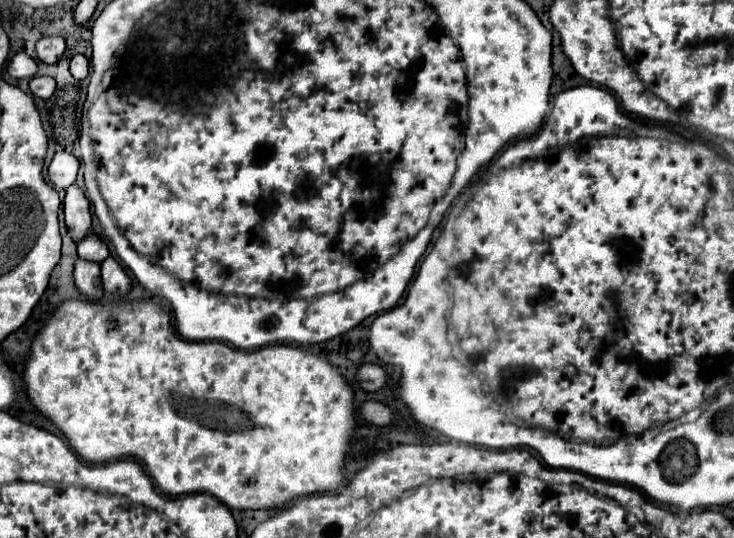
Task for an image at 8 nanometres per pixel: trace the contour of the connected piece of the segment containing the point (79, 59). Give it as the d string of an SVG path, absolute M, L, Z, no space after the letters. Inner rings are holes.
M81 54L71 58L71 74L75 80L83 80L89 74L89 60Z

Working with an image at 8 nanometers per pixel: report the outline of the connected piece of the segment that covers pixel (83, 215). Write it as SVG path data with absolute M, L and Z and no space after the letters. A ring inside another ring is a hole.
M69 186L67 196L65 196L65 224L67 232L71 232L71 238L75 242L83 240L89 230L91 230L91 210L89 210L89 200L85 194L79 190L79 186Z

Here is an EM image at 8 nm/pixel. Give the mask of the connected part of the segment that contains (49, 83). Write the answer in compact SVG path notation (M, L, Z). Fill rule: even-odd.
M35 76L35 78L29 82L29 88L31 88L33 96L43 98L43 100L51 98L51 94L55 92L55 86L57 86L55 80L49 78L49 76Z

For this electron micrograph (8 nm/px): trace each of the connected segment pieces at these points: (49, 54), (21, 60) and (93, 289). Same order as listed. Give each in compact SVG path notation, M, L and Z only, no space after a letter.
M49 36L37 42L37 58L45 64L59 62L63 52L65 52L65 40L61 36Z
M15 54L13 60L7 64L9 76L21 80L21 78L33 78L37 74L37 62L27 54Z
M79 258L75 264L75 286L89 300L101 300L103 298L103 286L101 286L99 264Z

